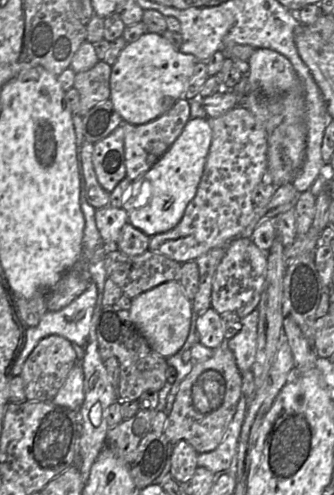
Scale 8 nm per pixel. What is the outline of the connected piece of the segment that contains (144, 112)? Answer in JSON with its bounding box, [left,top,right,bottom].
[110,32,198,125]

